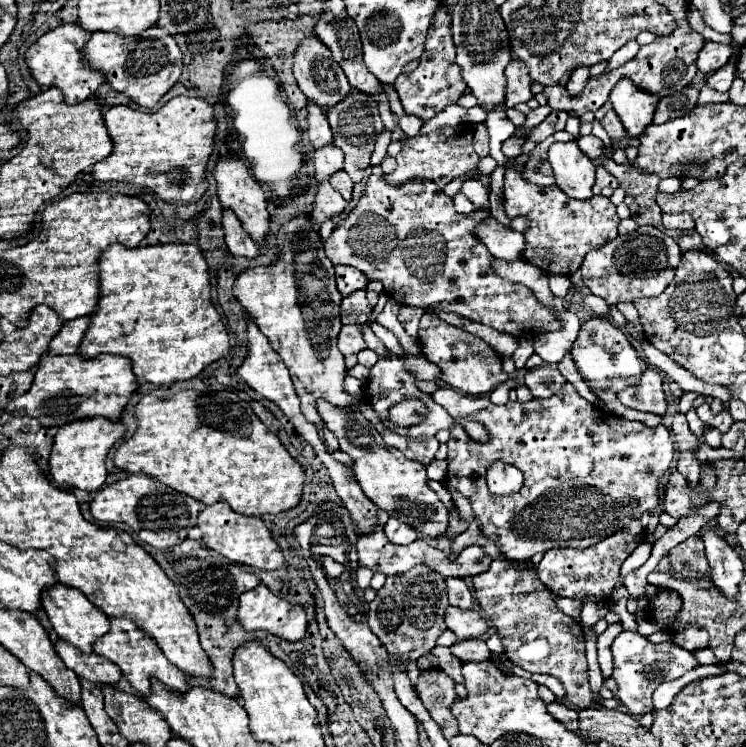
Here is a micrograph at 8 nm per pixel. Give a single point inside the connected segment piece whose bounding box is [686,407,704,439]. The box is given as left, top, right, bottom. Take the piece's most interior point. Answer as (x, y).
(696, 425)

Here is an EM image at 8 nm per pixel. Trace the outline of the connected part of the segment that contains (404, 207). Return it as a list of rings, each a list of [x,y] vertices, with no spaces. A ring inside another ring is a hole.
[[[376,174],[366,182],[366,190],[360,196],[356,208],[352,208],[344,220],[338,220],[334,232],[324,242],[326,254],[334,264],[346,264],[358,268],[368,280],[380,280],[384,292],[392,296],[398,304],[418,306],[418,308],[438,308],[442,312],[454,312],[468,320],[486,324],[498,332],[506,332],[514,338],[534,340],[542,332],[556,332],[562,328],[556,312],[564,310],[562,300],[554,298],[552,306],[544,306],[530,288],[510,282],[498,276],[492,268],[494,256],[476,238],[476,226],[490,218],[488,208],[478,208],[472,214],[458,214],[454,202],[446,196],[434,182],[420,182],[414,178],[404,186],[390,186]]]

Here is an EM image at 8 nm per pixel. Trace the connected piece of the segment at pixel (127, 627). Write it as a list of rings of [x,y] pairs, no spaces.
[[[110,618],[110,630],[94,642],[94,652],[112,660],[128,678],[132,688],[138,690],[142,700],[148,700],[150,696],[150,678],[158,678],[162,684],[166,684],[174,692],[182,692],[182,694],[188,692],[186,676],[180,670],[176,670],[174,664],[166,660],[166,656],[156,646],[156,642],[152,642],[152,638],[146,638],[146,634],[140,634],[140,630],[136,630],[136,626],[132,626],[124,618],[114,618],[114,620]]]

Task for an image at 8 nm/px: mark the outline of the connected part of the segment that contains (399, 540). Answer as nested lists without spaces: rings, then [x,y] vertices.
[[[390,518],[384,526],[384,534],[386,538],[392,542],[392,544],[410,544],[414,542],[418,536],[416,536],[416,530],[396,518]]]

